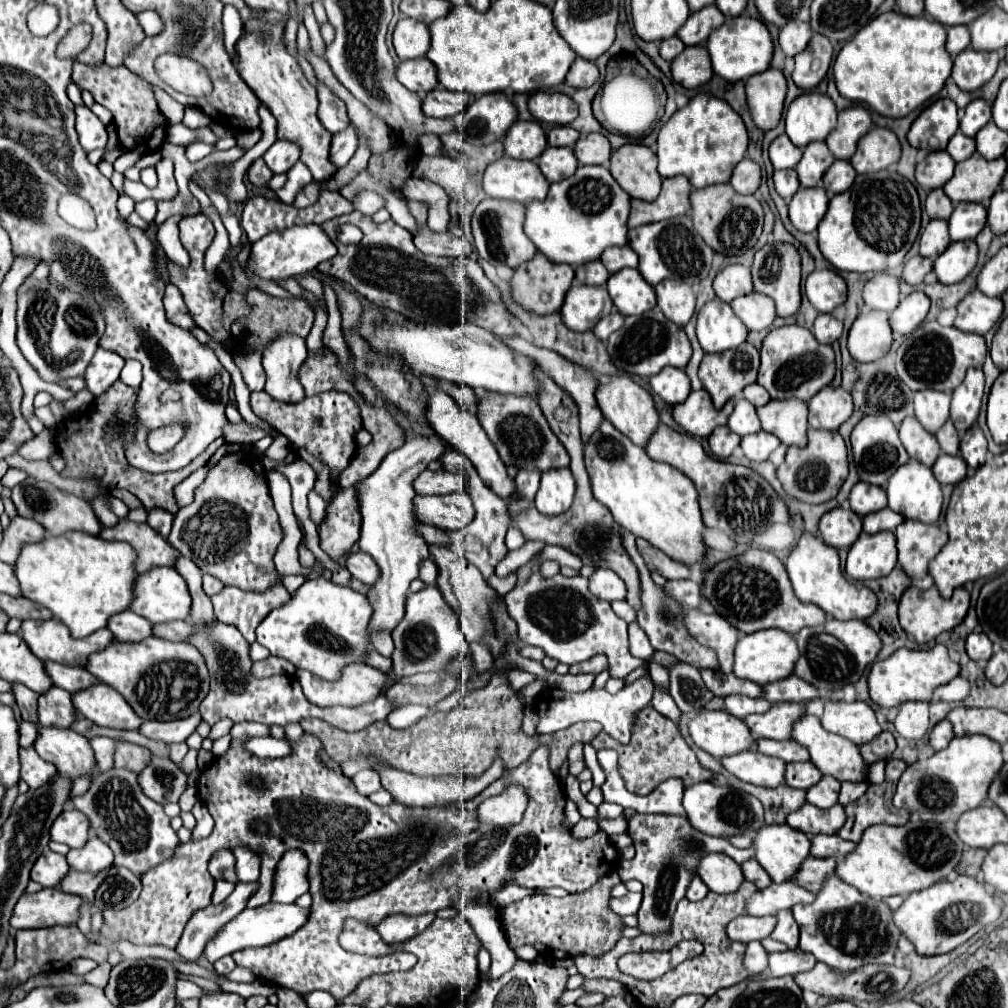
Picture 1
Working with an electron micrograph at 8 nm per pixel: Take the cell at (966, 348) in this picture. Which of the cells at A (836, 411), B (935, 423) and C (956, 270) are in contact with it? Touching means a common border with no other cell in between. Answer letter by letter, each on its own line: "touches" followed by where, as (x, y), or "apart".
A: apart
B: touches (933, 389)
C: apart

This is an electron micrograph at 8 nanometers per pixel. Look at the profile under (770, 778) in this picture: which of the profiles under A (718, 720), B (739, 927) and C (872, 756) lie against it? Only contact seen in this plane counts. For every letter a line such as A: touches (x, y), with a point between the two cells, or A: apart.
A: touches (736, 753)
B: apart
C: apart

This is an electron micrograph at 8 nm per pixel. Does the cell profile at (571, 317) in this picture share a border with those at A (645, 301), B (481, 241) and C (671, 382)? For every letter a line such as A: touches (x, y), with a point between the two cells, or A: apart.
A: touches (610, 296)
B: apart
C: apart

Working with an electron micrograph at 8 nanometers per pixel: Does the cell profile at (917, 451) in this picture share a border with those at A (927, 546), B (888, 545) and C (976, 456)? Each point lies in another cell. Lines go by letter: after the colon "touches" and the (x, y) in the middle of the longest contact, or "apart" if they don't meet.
A: apart
B: apart
C: apart

